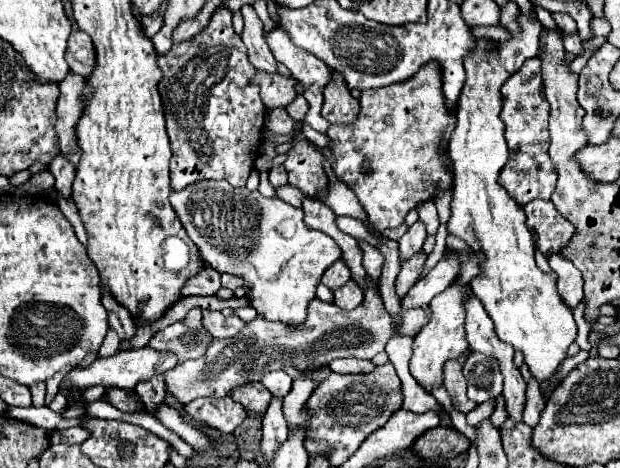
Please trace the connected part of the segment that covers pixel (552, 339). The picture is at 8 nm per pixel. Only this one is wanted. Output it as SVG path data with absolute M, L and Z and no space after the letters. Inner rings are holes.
M520 16L518 18L522 26L522 36L512 38L508 44L500 44L500 50L494 52L492 46L488 44L486 38L478 40L476 50L472 50L466 60L466 82L460 94L460 104L458 104L458 122L452 132L450 144L448 144L448 154L450 160L454 162L454 190L452 190L452 216L448 220L448 232L462 238L470 248L474 248L478 254L484 256L484 262L480 264L480 276L472 280L472 292L482 300L488 316L492 318L496 326L496 334L502 342L512 344L514 350L524 352L524 362L528 364L532 376L538 382L550 380L552 374L556 372L558 364L566 358L566 348L576 340L576 322L572 312L564 306L564 302L558 296L556 290L556 274L544 274L536 262L534 262L534 242L532 234L526 226L524 220L524 210L520 204L504 192L498 184L500 168L508 162L508 146L504 140L504 122L500 120L500 108L502 108L502 94L500 88L502 84L524 64L524 60L536 56L538 52L538 38L542 32L542 24Z

